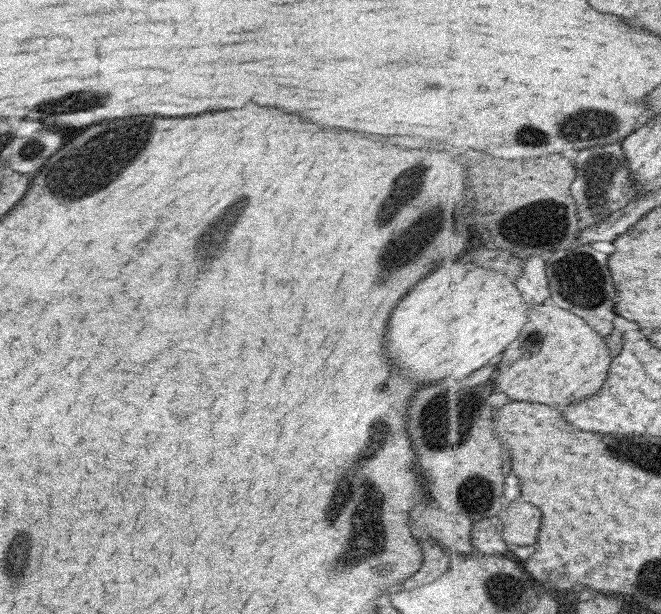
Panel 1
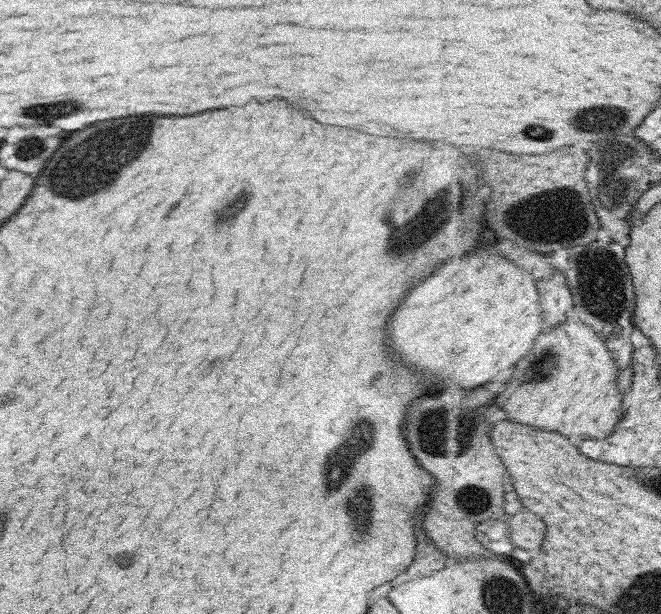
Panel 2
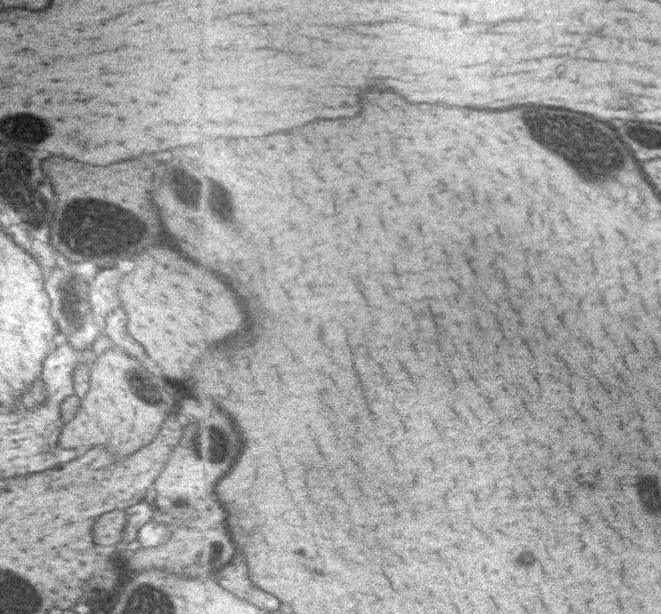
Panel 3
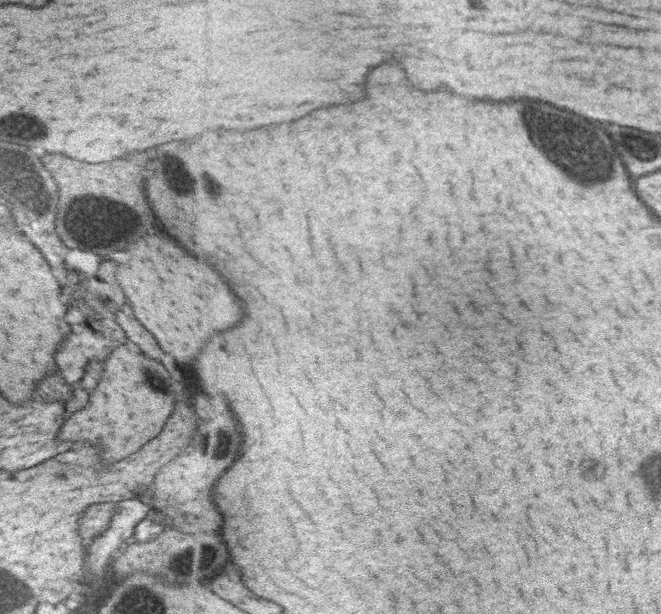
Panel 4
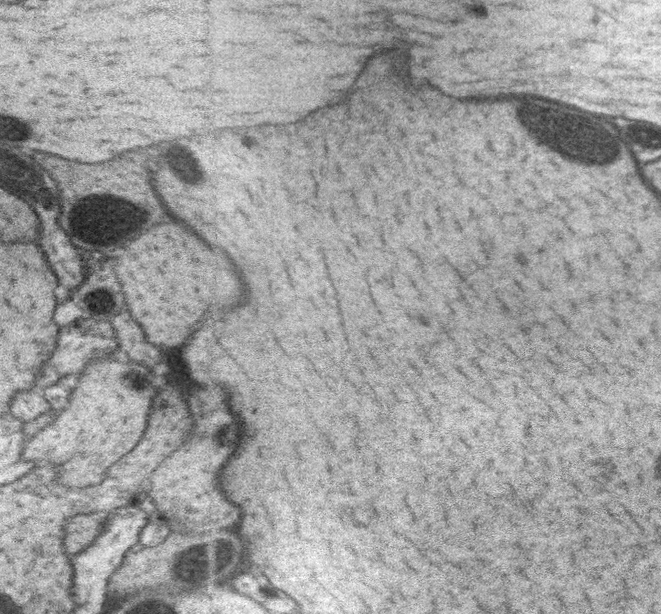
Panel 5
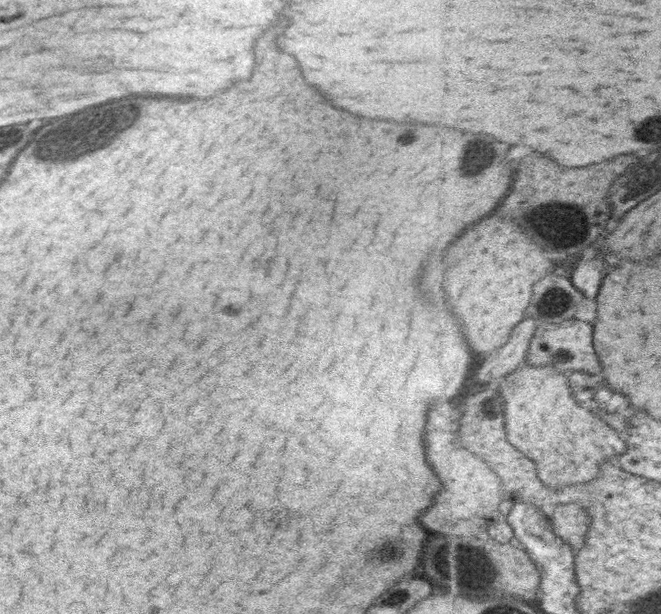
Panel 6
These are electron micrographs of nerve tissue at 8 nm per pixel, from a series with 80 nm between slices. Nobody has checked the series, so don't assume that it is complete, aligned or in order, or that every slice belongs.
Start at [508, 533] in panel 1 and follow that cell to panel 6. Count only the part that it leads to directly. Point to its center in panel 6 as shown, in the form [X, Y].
[570, 523]

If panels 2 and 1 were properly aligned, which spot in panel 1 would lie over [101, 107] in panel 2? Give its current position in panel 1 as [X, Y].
[103, 104]

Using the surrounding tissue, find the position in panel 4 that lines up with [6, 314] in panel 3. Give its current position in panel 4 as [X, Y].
[14, 298]

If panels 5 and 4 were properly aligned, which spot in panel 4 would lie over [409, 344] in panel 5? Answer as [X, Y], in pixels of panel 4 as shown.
[392, 348]

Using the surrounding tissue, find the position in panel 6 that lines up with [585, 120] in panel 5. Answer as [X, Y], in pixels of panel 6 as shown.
[72, 125]

